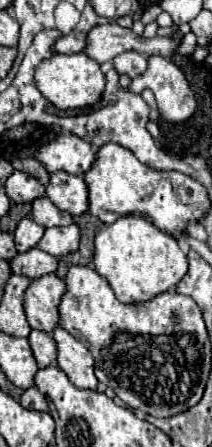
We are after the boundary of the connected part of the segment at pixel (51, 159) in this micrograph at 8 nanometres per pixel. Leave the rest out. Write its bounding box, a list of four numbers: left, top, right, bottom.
[36,134,96,176]

